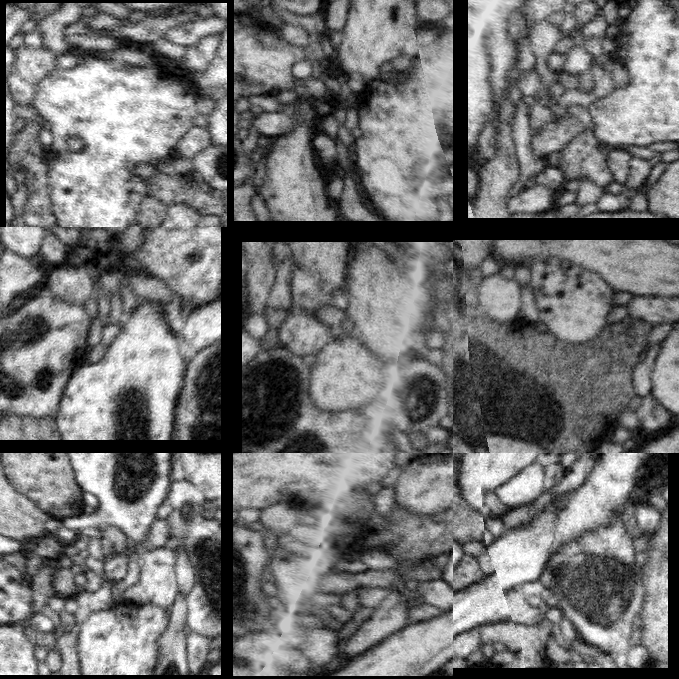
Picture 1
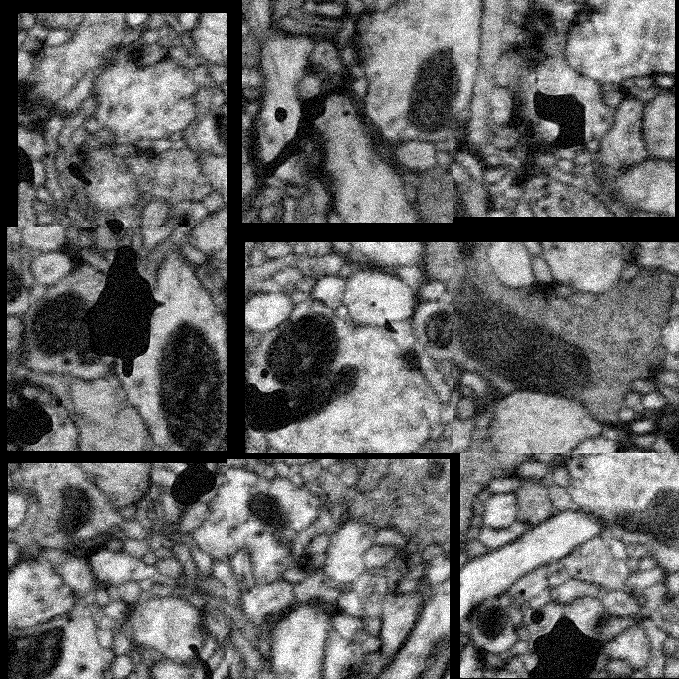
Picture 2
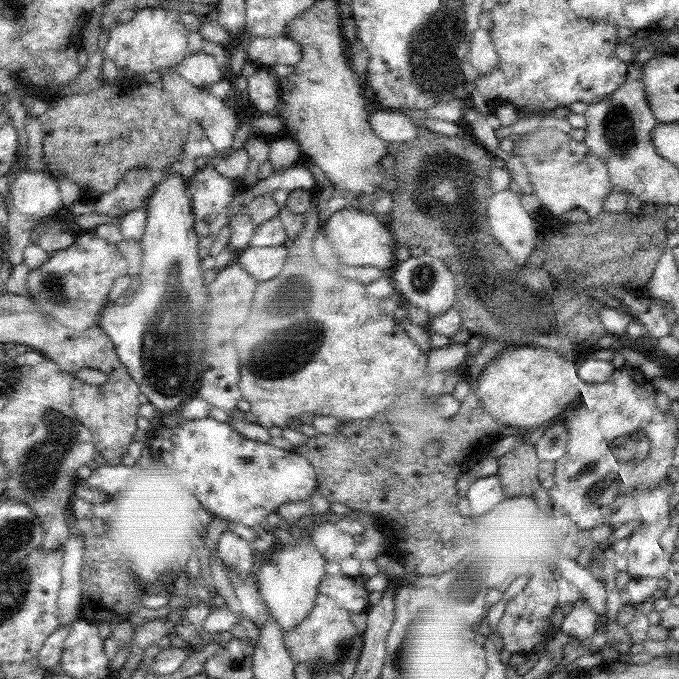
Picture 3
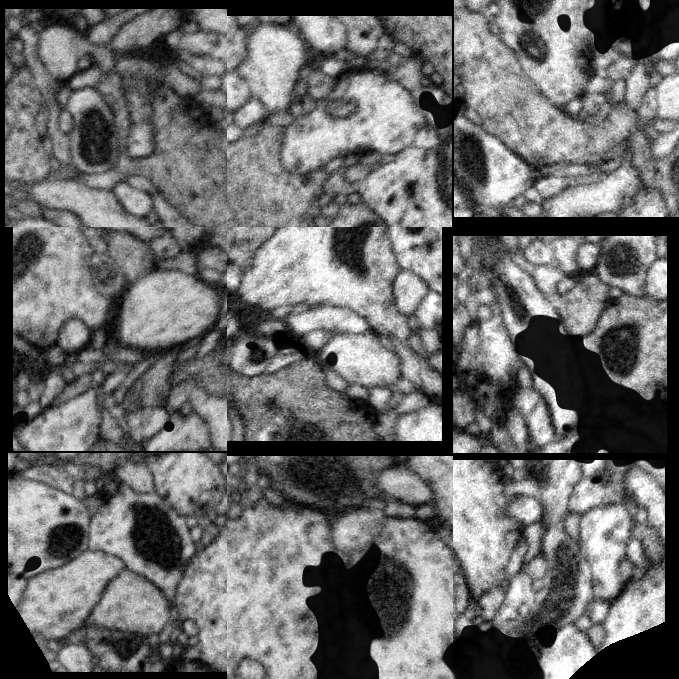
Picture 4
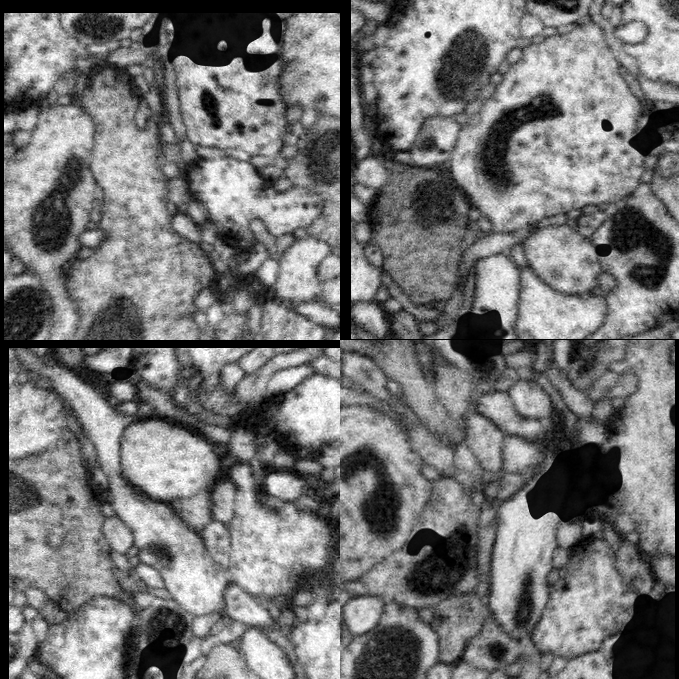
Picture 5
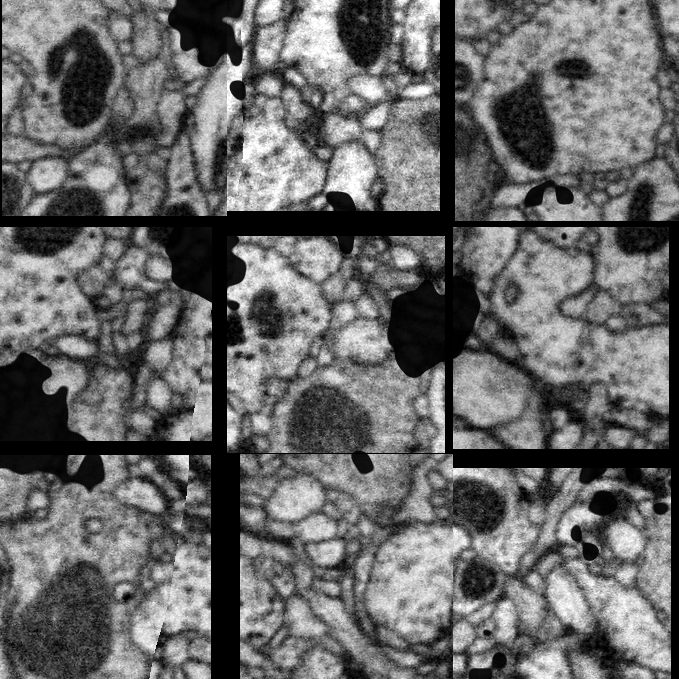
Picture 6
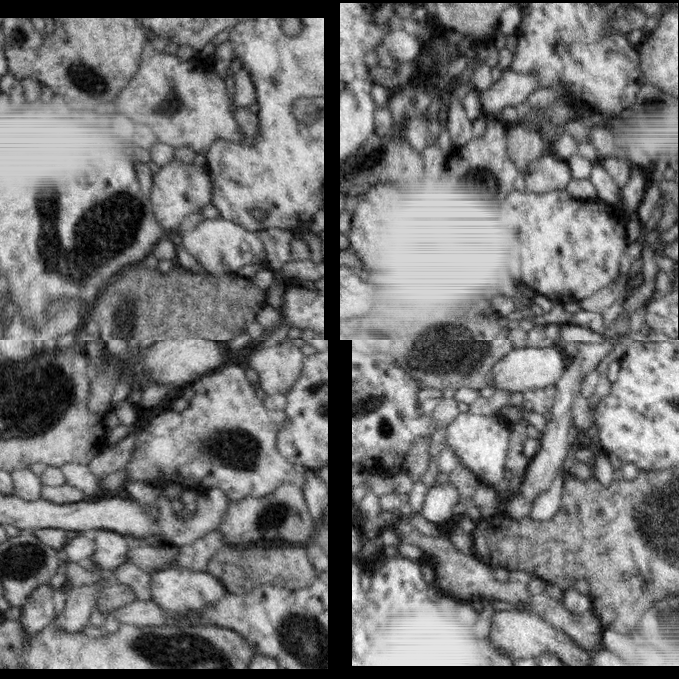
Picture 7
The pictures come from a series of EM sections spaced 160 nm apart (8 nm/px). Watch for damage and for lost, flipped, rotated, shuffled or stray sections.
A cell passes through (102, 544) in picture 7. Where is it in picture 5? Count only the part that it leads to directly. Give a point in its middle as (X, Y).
(482, 435)

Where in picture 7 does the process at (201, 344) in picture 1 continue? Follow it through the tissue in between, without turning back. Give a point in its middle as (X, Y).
(275, 365)

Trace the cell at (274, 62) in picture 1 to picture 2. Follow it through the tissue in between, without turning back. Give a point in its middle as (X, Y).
(219, 38)

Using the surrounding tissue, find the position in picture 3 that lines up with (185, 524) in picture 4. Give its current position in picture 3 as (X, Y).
(579, 136)

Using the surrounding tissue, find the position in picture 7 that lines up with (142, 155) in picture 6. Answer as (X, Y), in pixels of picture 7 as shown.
(221, 581)

